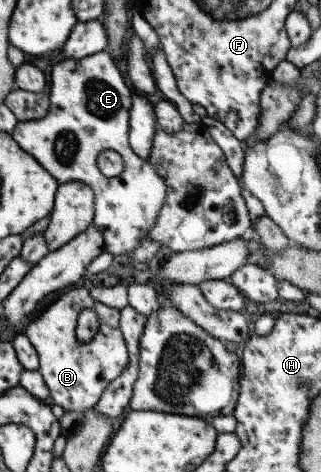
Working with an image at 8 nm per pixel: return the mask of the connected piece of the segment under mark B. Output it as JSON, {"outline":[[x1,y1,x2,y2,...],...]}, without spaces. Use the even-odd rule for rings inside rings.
{"outline":[[80,287,53,300,34,320,28,322,25,335,37,352,37,371,49,390,49,404,56,404,65,411,86,410,95,406,106,385,118,377,128,361,118,320,118,309,96,301,86,288],[82,307,94,309,100,319,100,326,90,342,78,342,75,336,76,319]]}

